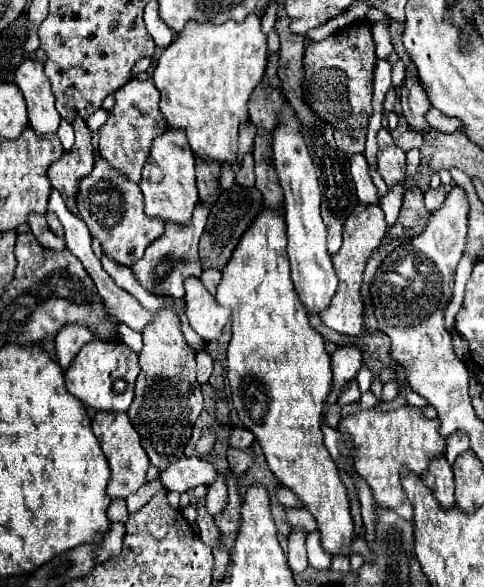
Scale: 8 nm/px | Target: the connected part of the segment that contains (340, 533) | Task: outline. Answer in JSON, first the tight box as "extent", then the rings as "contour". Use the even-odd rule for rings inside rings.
{"extent":[216,209,354,555],"contour":[[[262,209],[256,221],[248,227],[240,245],[232,253],[232,261],[224,267],[222,283],[218,285],[216,301],[232,311],[232,339],[228,343],[228,381],[232,401],[240,421],[254,433],[270,471],[286,485],[298,501],[312,513],[320,531],[322,549],[330,555],[346,555],[354,537],[354,521],[346,487],[338,477],[336,463],[322,441],[320,419],[322,407],[332,387],[330,355],[324,349],[324,339],[308,325],[308,313],[292,285],[290,261],[286,255],[286,229],[282,211]]]}

